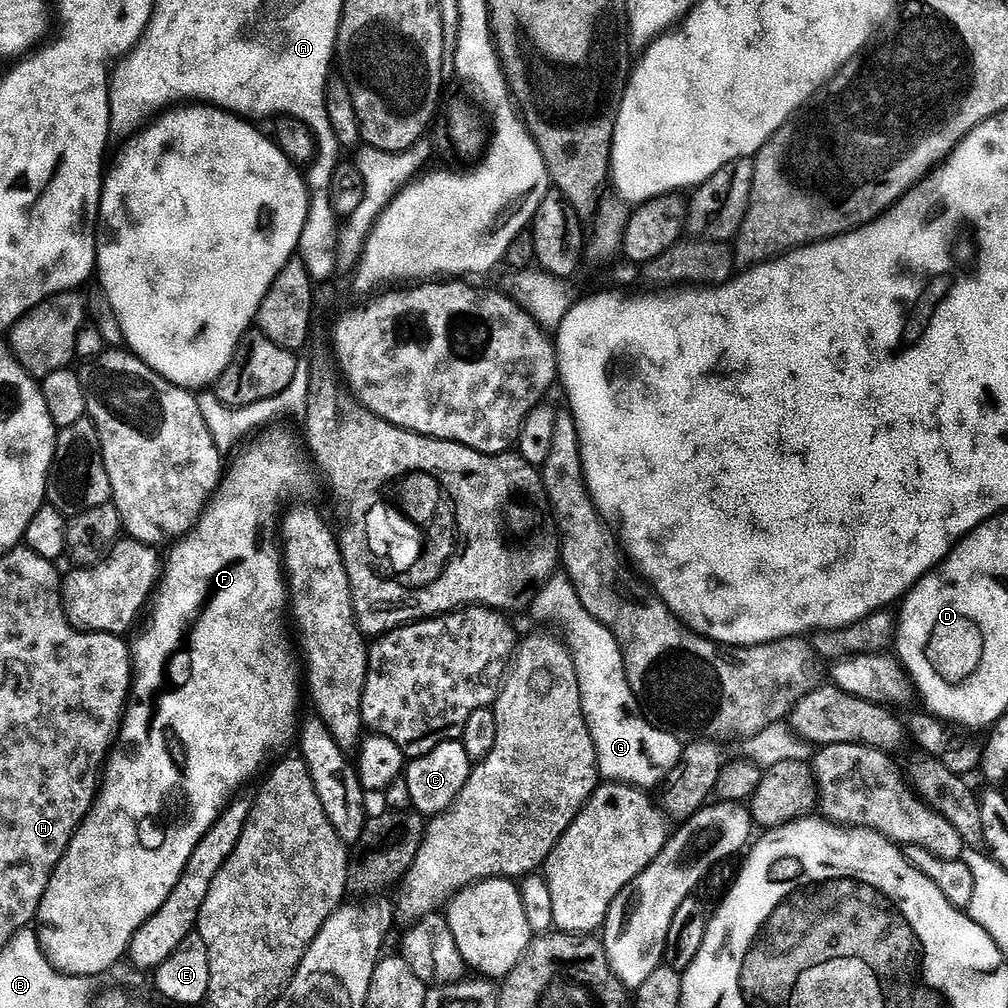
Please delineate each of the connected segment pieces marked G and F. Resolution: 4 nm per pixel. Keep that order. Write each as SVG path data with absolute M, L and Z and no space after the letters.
M556 574L551 580L544 581L535 604L538 611L552 616L553 622L560 624L564 631L562 640L576 671L580 706L596 747L596 766L601 777L613 784L628 784L641 790L652 790L663 784L670 770L680 761L681 745L675 736L656 727L642 715L624 673L624 659L612 632L606 630L602 622L590 618L574 586L563 575Z
M278 426L269 427L267 430L261 431L259 435L255 437L256 441L249 446L245 452L237 451L236 456L232 460L232 465L227 465L226 471L223 473L222 479L218 485L218 489L214 494L214 503L208 507L205 507L203 511L199 513L199 519L196 520L194 527L190 532L187 533L183 538L177 539L175 543L171 545L172 553L166 556L166 559L162 564L162 575L158 580L158 587L154 593L154 599L151 601L150 609L152 608L152 617L148 620L148 625L144 628L144 633L136 640L136 645L133 643L131 645L130 651L132 654L132 690L128 698L128 703L124 709L124 715L122 717L122 723L118 729L118 735L114 741L114 747L109 751L106 757L106 763L102 768L102 779L98 784L98 791L96 794L96 800L92 803L92 808L88 812L88 817L86 817L80 827L76 829L76 832L72 836L72 841L70 846L66 850L66 854L58 862L58 866L54 870L54 874L50 878L50 882L46 886L46 894L42 898L40 903L40 910L38 913L38 924L41 924L41 928L37 927L35 929L36 936L40 942L40 949L44 952L45 958L56 968L59 973L64 973L65 976L88 976L102 974L103 972L115 969L115 964L125 959L130 942L134 938L136 931L145 924L150 917L154 915L158 909L162 906L162 902L166 902L166 898L170 898L170 894L174 890L174 886L178 886L178 882L182 878L184 873L184 867L186 862L190 858L190 854L194 854L194 850L198 846L198 842L202 842L202 838L205 834L210 831L214 826L214 822L220 817L220 813L228 807L230 801L237 795L236 791L243 786L247 780L252 780L260 772L260 767L271 758L275 752L280 752L288 744L288 739L295 737L298 732L298 723L296 724L296 672L292 669L292 660L288 657L288 636L284 633L284 616L286 620L286 605L290 600L290 593L286 587L286 572L282 567L282 552L278 547L278 529L282 524L282 513L285 511L284 503L287 502L291 496L308 496L316 488L316 478L318 480L317 473L314 471L313 465L307 460L304 461L305 453L302 451L300 453L300 448L296 445L296 440L287 432L284 428L276 428Z

